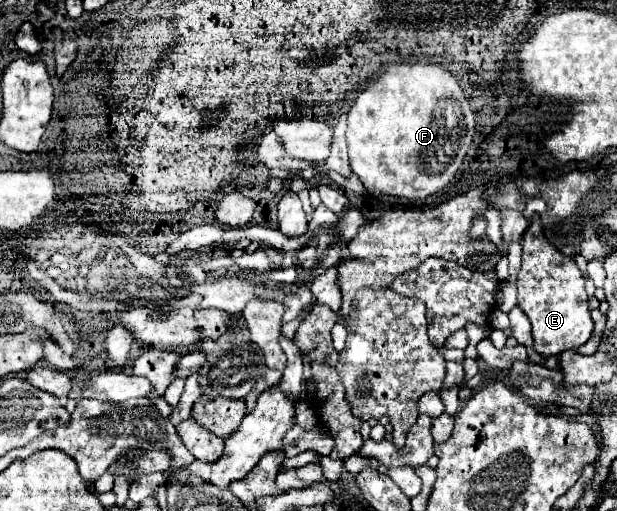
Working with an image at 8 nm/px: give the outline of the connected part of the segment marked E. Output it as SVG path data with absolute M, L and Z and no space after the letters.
M534 214L528 230L522 236L522 268L516 280L518 306L532 322L534 350L540 356L556 356L562 350L582 346L592 334L592 318L588 308L588 294L584 290L584 278L574 258L556 250L542 234L540 216Z

